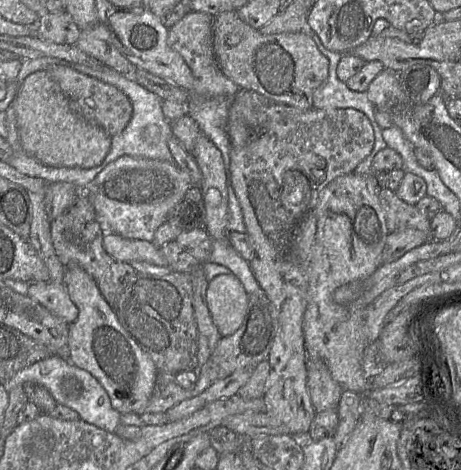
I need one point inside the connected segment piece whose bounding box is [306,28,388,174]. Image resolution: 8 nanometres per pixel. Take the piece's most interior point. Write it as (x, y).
(334, 93)

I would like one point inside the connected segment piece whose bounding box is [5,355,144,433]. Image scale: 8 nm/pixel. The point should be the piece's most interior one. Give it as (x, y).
(69, 385)

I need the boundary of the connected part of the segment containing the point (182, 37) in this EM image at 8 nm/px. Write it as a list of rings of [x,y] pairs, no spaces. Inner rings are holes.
[[[190,11],[170,27],[168,31],[168,45],[183,57],[194,77],[193,87],[189,91],[189,99],[186,105],[189,104],[192,95],[200,97],[231,97],[235,96],[240,89],[237,84],[223,74],[216,61],[213,50],[212,23],[213,15]]]

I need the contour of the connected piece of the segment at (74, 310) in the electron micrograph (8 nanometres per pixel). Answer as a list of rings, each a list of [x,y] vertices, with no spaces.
[[[34,282],[29,285],[26,295],[69,325],[75,322],[79,315],[79,309],[71,300],[65,283]]]

